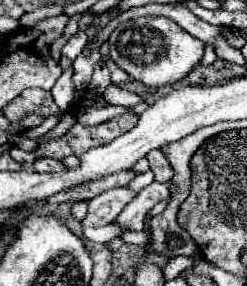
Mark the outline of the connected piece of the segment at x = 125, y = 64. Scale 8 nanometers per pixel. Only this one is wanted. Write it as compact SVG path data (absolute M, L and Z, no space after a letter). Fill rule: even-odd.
M145 16L119 24L109 36L109 56L133 80L159 88L183 80L203 58L203 42L163 16Z

